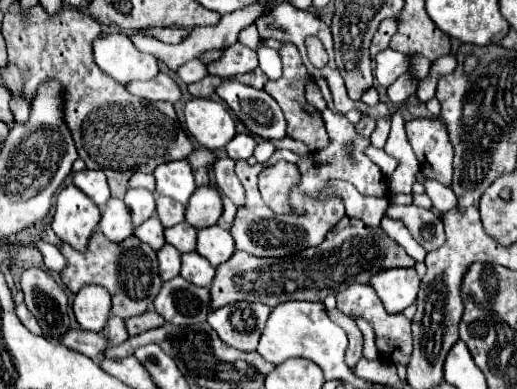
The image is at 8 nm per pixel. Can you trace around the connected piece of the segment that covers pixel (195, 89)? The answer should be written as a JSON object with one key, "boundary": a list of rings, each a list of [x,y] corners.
{"boundary":[[[206,75],[202,81],[188,85],[188,93],[190,93],[192,97],[210,97],[210,95],[216,91],[216,87],[220,85],[220,81],[222,81],[222,77]]]}

